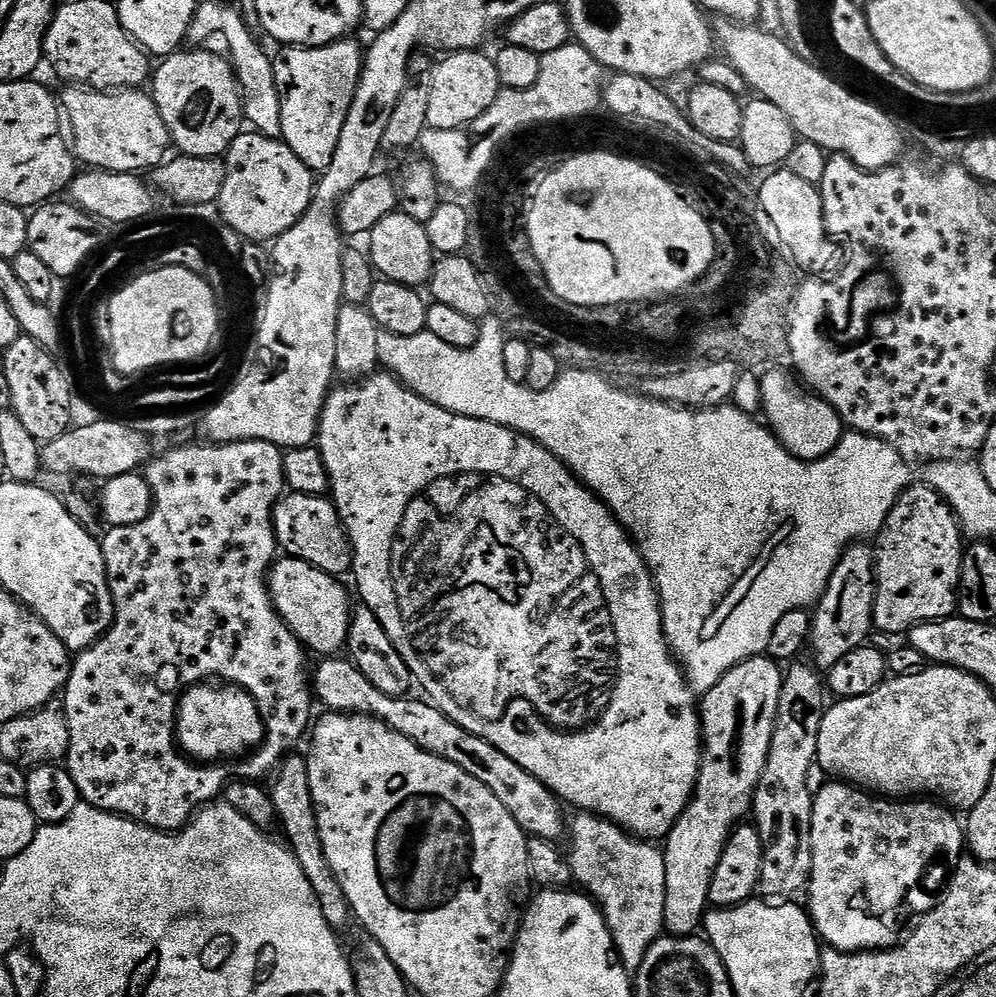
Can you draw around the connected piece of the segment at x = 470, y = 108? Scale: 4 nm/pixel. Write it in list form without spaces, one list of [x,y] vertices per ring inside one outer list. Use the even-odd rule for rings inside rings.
[[[465,50],[445,55],[444,61],[437,63],[432,70],[430,82],[430,106],[426,118],[430,128],[438,130],[458,130],[466,127],[474,118],[482,118],[502,91],[498,78],[496,61],[491,55],[483,56],[480,50]]]

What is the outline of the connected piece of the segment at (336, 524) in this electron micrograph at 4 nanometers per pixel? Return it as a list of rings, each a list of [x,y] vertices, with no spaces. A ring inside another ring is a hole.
[[[288,492],[280,497],[272,511],[272,525],[279,551],[285,557],[306,562],[337,578],[351,573],[352,543],[348,541],[348,532],[340,521],[336,505],[327,495],[307,496]]]

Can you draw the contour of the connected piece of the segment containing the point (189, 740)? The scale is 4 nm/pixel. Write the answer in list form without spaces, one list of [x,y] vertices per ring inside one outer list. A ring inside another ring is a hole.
[[[192,685],[177,703],[176,740],[184,754],[198,762],[254,750],[264,740],[264,723],[252,696],[235,685]]]

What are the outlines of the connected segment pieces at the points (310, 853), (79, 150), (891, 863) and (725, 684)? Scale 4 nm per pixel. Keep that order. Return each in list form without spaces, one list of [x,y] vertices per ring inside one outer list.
[[[296,755],[284,757],[275,773],[276,781],[270,784],[274,810],[279,827],[284,827],[283,839],[292,849],[294,858],[298,858],[302,874],[306,874],[306,882],[310,882],[310,890],[314,890],[318,898],[318,906],[322,906],[322,918],[326,918],[333,932],[340,934],[348,923],[353,923],[352,907],[348,905],[346,894],[326,858],[326,850],[322,850],[322,838],[316,821],[316,803],[310,794],[307,759],[303,755]]]
[[[68,86],[62,96],[62,112],[66,124],[72,127],[70,132],[70,147],[79,163],[92,170],[102,172],[126,172],[129,174],[144,174],[155,170],[164,163],[169,155],[170,137],[166,122],[162,122],[162,114],[156,101],[144,90],[113,90],[97,92],[85,90],[80,86]]]
[[[828,782],[812,798],[812,877],[808,879],[806,897],[806,911],[812,917],[812,924],[816,928],[817,937],[829,949],[838,952],[871,952],[873,950],[887,950],[895,948],[901,943],[900,927],[907,922],[911,916],[923,917],[934,906],[934,896],[931,896],[926,889],[920,888],[920,879],[924,871],[932,864],[935,856],[956,856],[959,857],[966,848],[966,828],[956,816],[955,811],[949,810],[943,803],[933,802],[928,798],[912,798],[907,802],[901,802],[896,798],[881,798],[876,794],[869,794],[847,782]]]
[[[767,655],[751,656],[735,664],[710,691],[703,693],[698,708],[702,747],[696,789],[692,791],[692,801],[662,844],[666,862],[664,932],[667,935],[694,936],[701,931],[710,908],[708,895],[714,866],[722,858],[728,835],[749,815],[753,795],[766,770],[783,681],[777,661]]]

